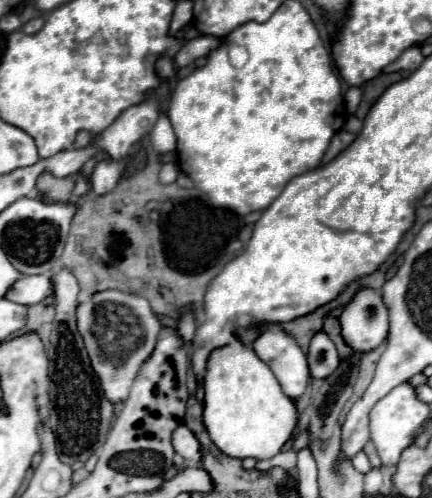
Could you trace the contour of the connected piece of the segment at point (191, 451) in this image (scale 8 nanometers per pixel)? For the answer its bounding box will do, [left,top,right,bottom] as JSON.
[171,425,201,465]

